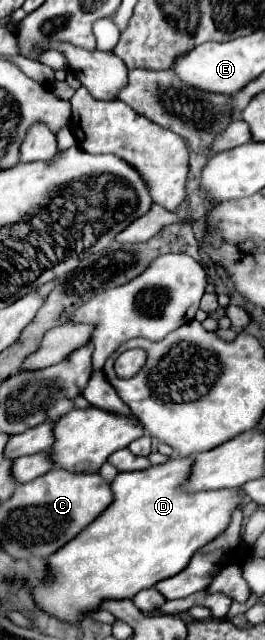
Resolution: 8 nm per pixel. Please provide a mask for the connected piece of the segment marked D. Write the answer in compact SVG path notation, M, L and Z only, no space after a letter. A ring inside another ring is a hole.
M169 458L165 464L151 466L139 472L121 472L111 484L115 492L115 500L95 524L89 524L75 540L67 542L59 552L47 558L51 568L51 576L35 588L35 602L41 604L45 612L57 616L63 622L75 624L79 622L85 612L97 610L103 600L107 598L133 598L139 590L155 586L159 580L169 578L183 570L191 556L215 540L231 522L233 510L239 506L241 496L235 488L221 488L221 490L205 490L189 494L181 490L191 474L193 458Z

